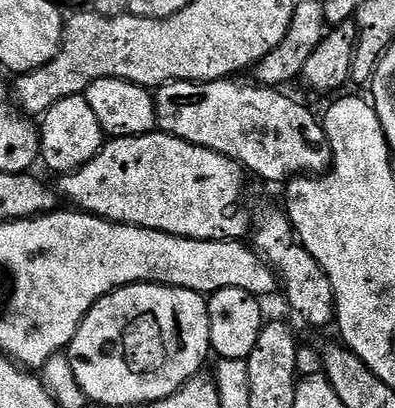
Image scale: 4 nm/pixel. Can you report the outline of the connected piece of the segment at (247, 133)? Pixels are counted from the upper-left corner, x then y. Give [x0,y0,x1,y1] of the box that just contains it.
[153,78,333,185]

